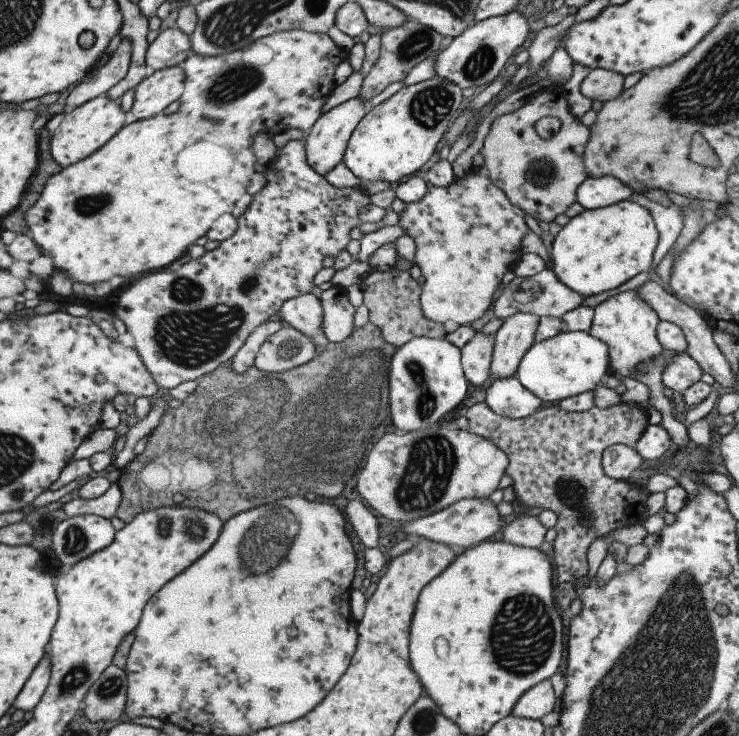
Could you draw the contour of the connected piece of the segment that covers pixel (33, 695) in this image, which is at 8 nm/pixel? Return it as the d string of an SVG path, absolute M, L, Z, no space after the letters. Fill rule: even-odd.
M43 654L41 660L37 662L37 666L33 668L19 694L17 694L13 701L12 705L16 709L19 708L19 710L27 712L27 710L31 710L39 702L49 682L50 666L47 654Z

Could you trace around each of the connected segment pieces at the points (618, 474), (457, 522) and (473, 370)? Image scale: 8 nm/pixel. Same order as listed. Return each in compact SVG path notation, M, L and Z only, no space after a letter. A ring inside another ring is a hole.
M625 444L608 446L602 454L601 466L603 472L615 480L625 481L631 476L635 468L639 468L643 458L635 452L634 447Z
M463 498L439 512L402 523L401 531L412 537L439 542L445 546L469 548L491 538L499 530L501 524L499 517L495 504L488 498Z
M477 331L459 349L462 371L469 384L481 386L487 382L493 345L494 335Z

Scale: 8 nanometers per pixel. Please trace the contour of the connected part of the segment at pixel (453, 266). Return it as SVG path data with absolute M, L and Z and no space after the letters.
M475 168L454 177L445 188L427 185L427 192L419 202L405 204L405 210L398 215L397 226L415 244L413 264L421 272L419 304L423 316L439 324L453 320L457 326L470 325L491 306L491 298L501 282L501 276L513 269L522 255L521 238L528 231L523 210L513 206L482 169L476 172Z

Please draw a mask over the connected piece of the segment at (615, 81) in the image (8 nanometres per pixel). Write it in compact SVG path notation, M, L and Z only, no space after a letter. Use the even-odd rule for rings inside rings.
M591 69L579 85L579 92L585 98L602 103L617 98L623 89L623 76L605 69Z

